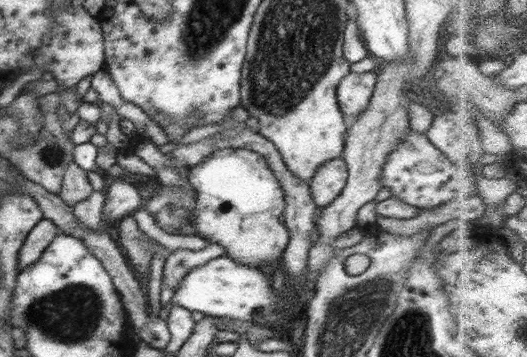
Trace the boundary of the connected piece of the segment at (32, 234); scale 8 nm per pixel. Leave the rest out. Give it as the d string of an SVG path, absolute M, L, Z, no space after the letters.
M41 219L30 231L25 238L25 242L21 245L17 263L17 272L25 270L27 266L35 264L45 248L57 236L59 228L52 220Z

